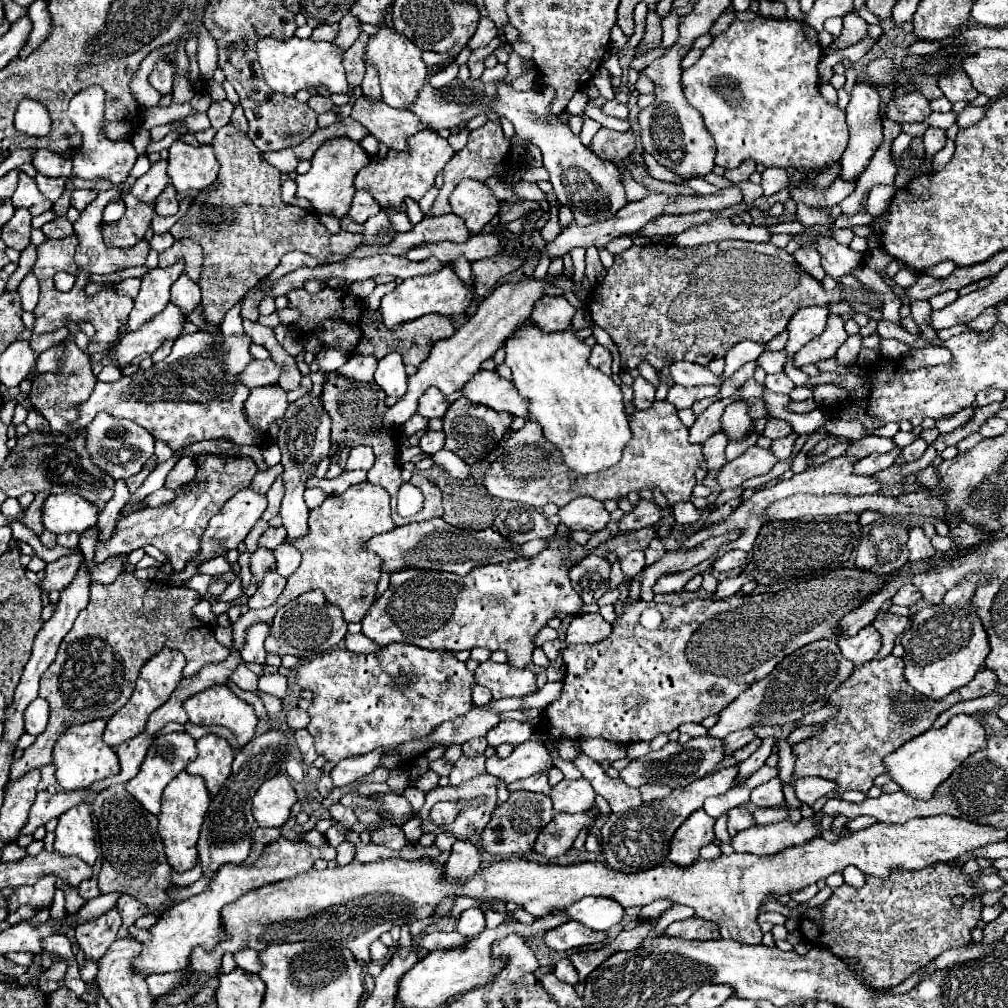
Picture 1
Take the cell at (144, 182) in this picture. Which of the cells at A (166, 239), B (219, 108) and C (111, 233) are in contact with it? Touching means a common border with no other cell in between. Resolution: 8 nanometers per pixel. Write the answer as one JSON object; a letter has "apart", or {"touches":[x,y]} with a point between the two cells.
{"A":"apart","B":"apart","C":{"touches":[139,199]}}

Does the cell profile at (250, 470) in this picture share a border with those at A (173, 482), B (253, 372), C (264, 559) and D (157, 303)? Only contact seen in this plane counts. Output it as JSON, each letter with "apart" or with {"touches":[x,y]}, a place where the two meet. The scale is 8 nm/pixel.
{"A":{"touches":[193,477]},"B":"apart","C":"apart","D":"apart"}

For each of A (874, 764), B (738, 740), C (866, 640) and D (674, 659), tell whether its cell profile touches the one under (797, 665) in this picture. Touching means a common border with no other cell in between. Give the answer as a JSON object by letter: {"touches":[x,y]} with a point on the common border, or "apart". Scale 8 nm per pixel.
{"A":{"touches":[840,684]},"B":{"touches":[737,730]},"C":{"touches":[843,654]},"D":{"touches":[773,669]}}

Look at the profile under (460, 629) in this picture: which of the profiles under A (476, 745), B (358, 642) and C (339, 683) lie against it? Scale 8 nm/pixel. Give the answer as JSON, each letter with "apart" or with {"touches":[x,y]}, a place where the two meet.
{"A":"apart","B":{"touches":[370,639]},"C":{"touches":[417,646]}}

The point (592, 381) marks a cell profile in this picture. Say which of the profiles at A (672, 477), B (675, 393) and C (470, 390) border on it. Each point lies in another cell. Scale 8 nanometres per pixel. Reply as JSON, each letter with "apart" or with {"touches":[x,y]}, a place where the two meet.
{"A":{"touches":[566,464]},"B":"apart","C":{"touches":[521,396]}}

